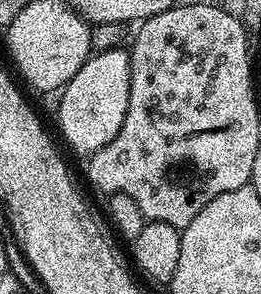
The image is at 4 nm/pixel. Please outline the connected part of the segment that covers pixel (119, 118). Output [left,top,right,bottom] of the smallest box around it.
[58,47,130,155]

